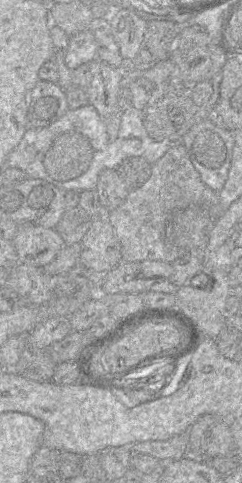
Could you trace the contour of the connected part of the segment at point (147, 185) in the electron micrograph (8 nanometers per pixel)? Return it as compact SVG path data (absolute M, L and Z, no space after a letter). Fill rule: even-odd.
M172 144L167 152L151 165L151 175L148 180L139 188L129 191L119 207L104 214L119 240L122 262L154 260L172 263L185 255L186 250L168 241L168 225L176 212L191 206L204 208L214 220L222 213L218 193L203 183L185 147L182 144Z

